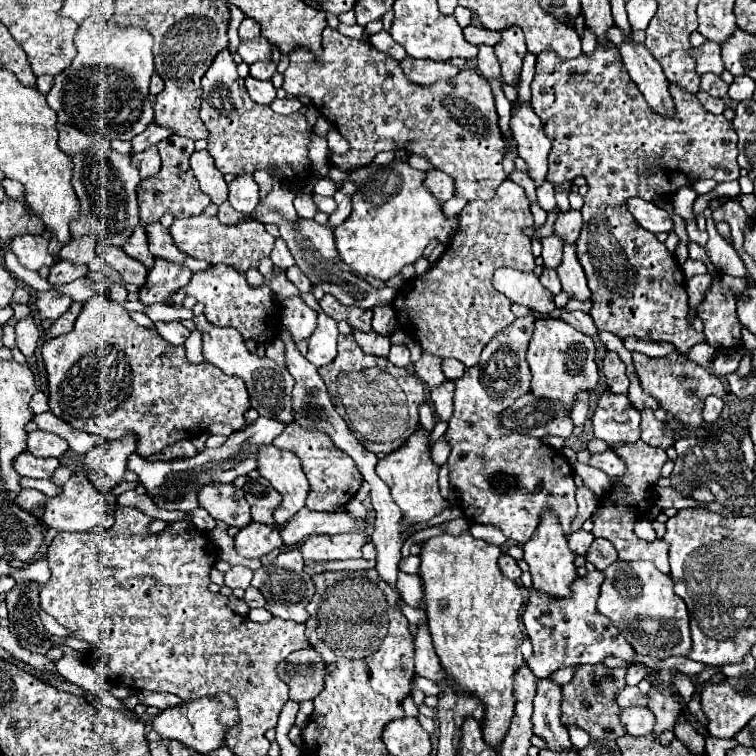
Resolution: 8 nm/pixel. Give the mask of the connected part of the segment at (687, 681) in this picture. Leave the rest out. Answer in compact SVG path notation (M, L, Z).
M675 671L672 678L683 701L688 704L695 691L695 686L692 684L690 677L682 672Z

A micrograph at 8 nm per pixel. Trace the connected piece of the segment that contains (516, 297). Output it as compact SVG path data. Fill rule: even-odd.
M499 268L493 274L493 286L497 292L505 294L511 302L549 314L555 310L553 294L541 286L533 272L519 272L515 268Z

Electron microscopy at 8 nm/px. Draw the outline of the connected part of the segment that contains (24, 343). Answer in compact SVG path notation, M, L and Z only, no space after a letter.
M33 318L19 320L15 330L17 330L17 348L25 354L25 358L31 358L37 350L37 340L39 340L39 330Z

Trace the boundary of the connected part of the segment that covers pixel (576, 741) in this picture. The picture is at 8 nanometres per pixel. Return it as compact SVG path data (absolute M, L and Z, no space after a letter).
M571 724L571 726L567 726L567 730L569 730L571 742L573 742L573 746L575 746L577 750L585 748L585 746L591 742L591 736L587 736L587 732L583 732L581 728L575 728L575 726Z

